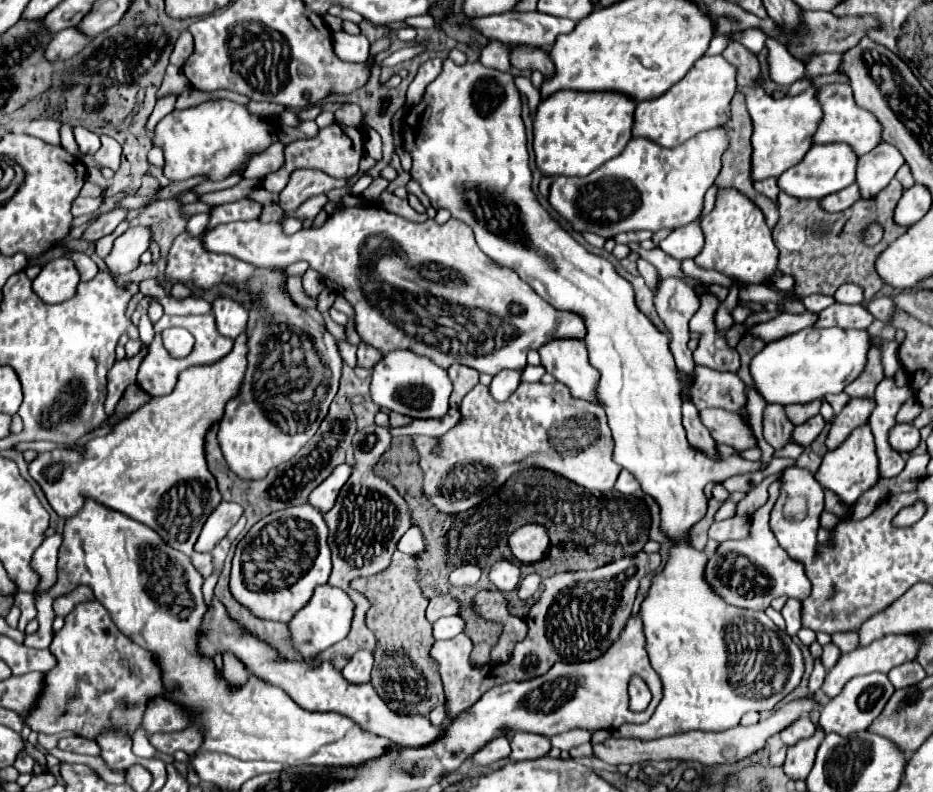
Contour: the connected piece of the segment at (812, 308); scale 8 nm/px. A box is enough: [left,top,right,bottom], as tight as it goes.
[803,294,835,314]

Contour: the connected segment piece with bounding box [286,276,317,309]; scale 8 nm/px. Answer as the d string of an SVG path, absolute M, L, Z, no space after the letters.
M301 276L288 277L286 287L292 300L302 308L316 309L317 299L307 296L301 284Z

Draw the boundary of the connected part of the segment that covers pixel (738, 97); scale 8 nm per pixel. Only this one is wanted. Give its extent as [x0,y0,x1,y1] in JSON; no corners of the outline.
[715,92,779,226]

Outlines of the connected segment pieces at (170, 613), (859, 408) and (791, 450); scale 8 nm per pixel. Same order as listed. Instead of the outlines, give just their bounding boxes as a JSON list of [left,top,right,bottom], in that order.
[[25,500,389,766],[825,398,875,450],[773,442,804,460]]

